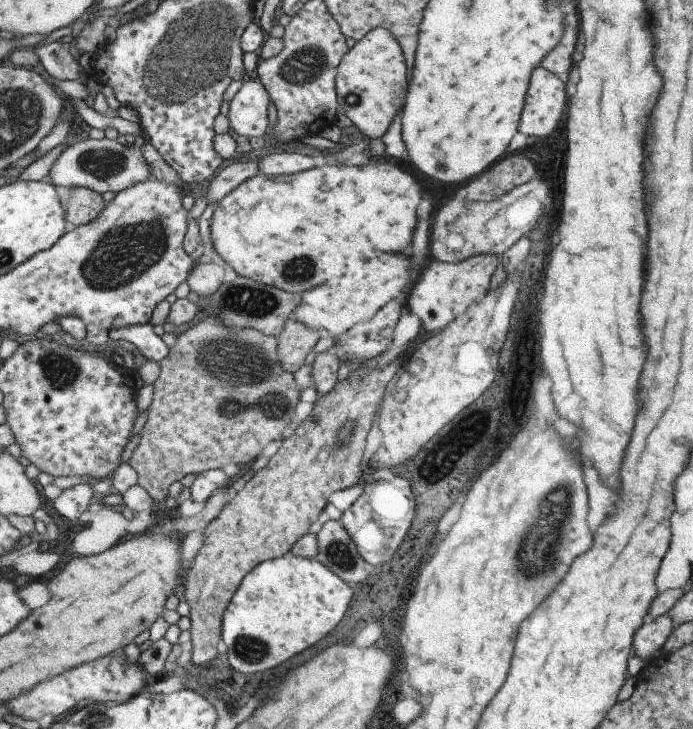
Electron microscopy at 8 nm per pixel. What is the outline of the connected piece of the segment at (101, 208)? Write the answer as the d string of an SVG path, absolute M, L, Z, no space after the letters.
M73 188L69 190L69 206L67 206L67 220L75 226L87 226L95 222L105 210L105 200L97 190L91 188Z

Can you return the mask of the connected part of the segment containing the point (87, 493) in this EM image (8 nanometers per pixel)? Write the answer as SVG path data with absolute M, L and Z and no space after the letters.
M87 482L87 484L79 484L79 486L73 486L71 490L65 490L55 502L55 510L65 516L67 520L71 522L79 522L83 518L85 512L89 512L89 506L91 506L91 500L93 500L93 482Z

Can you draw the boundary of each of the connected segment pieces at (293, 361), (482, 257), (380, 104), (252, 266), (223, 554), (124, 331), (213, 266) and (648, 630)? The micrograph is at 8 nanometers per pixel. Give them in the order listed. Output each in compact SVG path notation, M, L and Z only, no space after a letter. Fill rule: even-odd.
M291 318L279 336L279 352L281 362L287 372L297 374L307 362L307 356L311 356L311 350L319 342L321 332L317 328L307 326L305 322L299 322L297 318Z
M479 254L459 264L447 264L447 262L433 260L417 276L415 284L409 290L409 296L405 298L405 306L409 312L421 318L421 324L427 332L439 332L447 328L451 320L461 316L471 304L475 304L479 298L485 296L491 284L491 274L497 270L497 266L499 266L499 256L495 254Z
M377 28L371 30L363 40L359 40L347 56L343 56L343 62L339 64L339 102L341 112L345 112L347 118L353 120L353 124L369 138L383 138L387 126L391 120L401 114L405 104L405 92L409 92L409 70L407 62L403 62L405 54L397 42L397 38L385 30Z
M329 164L295 176L269 176L259 172L215 208L211 218L211 240L217 258L227 262L237 276L277 286L289 294L301 294L325 284L331 272L339 272L343 266L359 272L359 264L367 264L371 256L383 256L387 250L403 250L411 242L415 230L419 196L415 180L393 164L367 164L355 168Z
M405 352L381 368L367 364L355 366L353 374L339 382L333 392L319 396L319 404L297 432L271 452L269 464L259 470L207 526L203 548L195 556L185 584L187 602L191 606L191 662L195 666L207 666L219 656L227 608L243 586L243 580L259 564L287 556L295 544L309 534L311 524L323 518L323 508L333 492L361 484L361 458L367 448L367 434L379 404L383 404L387 382L397 374L401 362L407 364L403 354ZM349 422L355 424L355 436L341 446L339 436Z
M151 324L113 330L113 332L109 332L109 338L111 340L127 340L127 342L135 344L137 350L141 352L141 356L151 362L161 362L171 354L171 348L165 344L163 338L159 338L153 332Z
M215 260L211 264L197 264L191 272L187 284L191 292L197 292L197 296L215 296L225 280L225 268L217 264Z
M659 616L657 620L643 624L633 636L635 656L641 656L641 658L649 656L647 662L653 662L655 660L653 652L663 648L663 644L667 642L673 630L675 630L675 622L671 620L671 616Z

